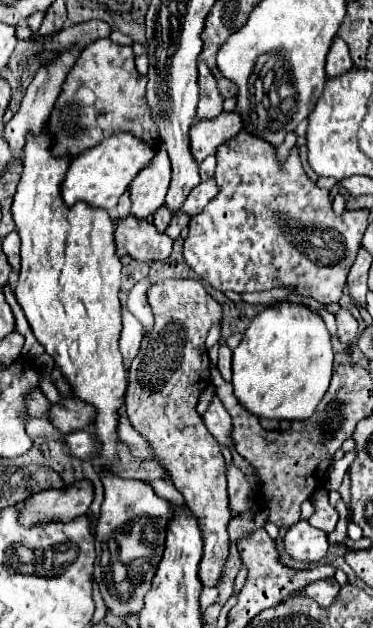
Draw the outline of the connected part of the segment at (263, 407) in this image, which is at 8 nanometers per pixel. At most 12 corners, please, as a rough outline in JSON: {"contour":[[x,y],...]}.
{"contour":[[300,304],[262,310],[232,354],[256,418],[308,420],[330,332]]}

